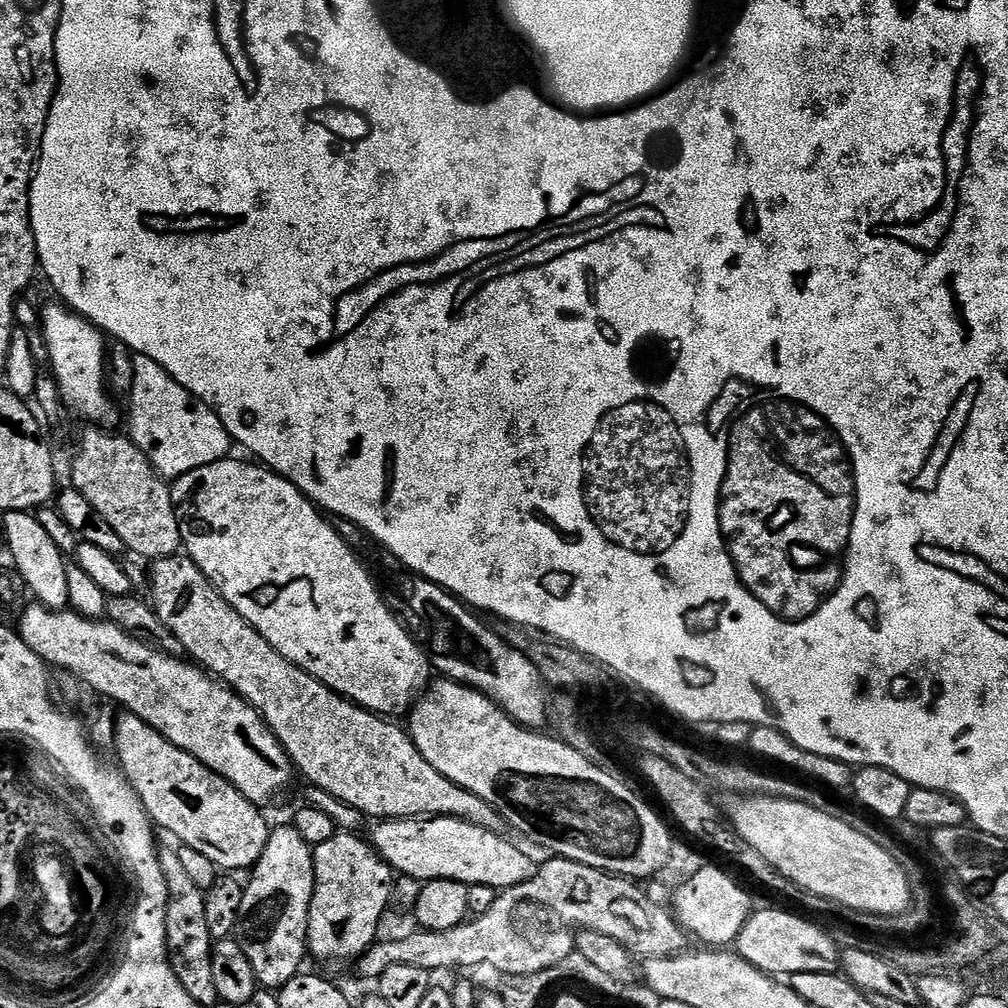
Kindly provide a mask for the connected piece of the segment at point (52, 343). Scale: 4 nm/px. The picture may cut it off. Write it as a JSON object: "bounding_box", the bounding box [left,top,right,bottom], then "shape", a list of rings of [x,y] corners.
{"bounding_box":[44,303,116,426],"shape":[[[55,303],[44,312],[44,344],[60,387],[59,399],[67,405],[69,413],[77,412],[89,425],[112,426],[108,424],[116,420],[116,404],[108,397],[108,388],[104,385],[104,375],[108,372],[105,333],[63,303]]]}

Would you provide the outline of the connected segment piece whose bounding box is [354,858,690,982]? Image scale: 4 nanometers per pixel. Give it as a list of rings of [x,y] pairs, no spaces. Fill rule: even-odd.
[[[548,858],[526,882],[503,889],[486,914],[469,918],[445,932],[415,930],[409,936],[400,936],[397,940],[381,939],[365,950],[364,955],[355,961],[354,967],[372,982],[379,981],[380,976],[390,970],[390,966],[418,966],[418,970],[439,974],[443,968],[480,968],[483,964],[489,964],[494,971],[504,976],[538,974],[547,968],[560,968],[563,960],[575,953],[575,936],[577,929],[581,928],[609,935],[636,958],[644,956],[657,960],[679,956],[689,947],[688,932],[667,907],[664,909],[662,905],[655,904],[640,888],[643,887],[623,876],[614,876],[582,862]]]

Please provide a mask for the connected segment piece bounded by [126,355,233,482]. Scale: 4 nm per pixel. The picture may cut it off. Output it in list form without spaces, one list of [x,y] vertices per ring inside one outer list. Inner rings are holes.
[[[137,355],[136,359],[136,377],[132,380],[132,417],[128,420],[127,435],[131,437],[132,442],[139,446],[151,460],[153,467],[159,472],[160,476],[168,482],[175,481],[181,476],[185,476],[188,472],[198,470],[202,466],[210,466],[214,462],[219,460],[229,459],[229,452],[232,448],[233,439],[229,432],[226,430],[226,426],[220,421],[220,416],[209,404],[203,404],[200,399],[187,392],[179,382],[171,376],[171,374],[164,369],[158,362],[154,362],[149,356]]]

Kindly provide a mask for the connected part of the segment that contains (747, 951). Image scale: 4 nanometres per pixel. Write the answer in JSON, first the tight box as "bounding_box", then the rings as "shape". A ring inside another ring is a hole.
{"bounding_box":[736,908,842,978],"shape":[[[774,908],[753,911],[736,941],[737,955],[773,978],[794,973],[834,973],[841,969],[842,950],[835,940],[814,923]]]}

